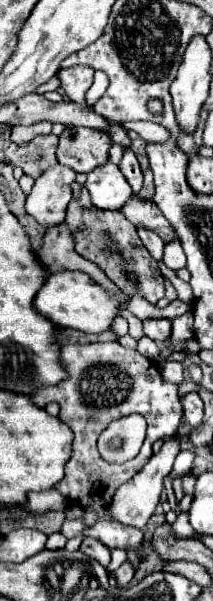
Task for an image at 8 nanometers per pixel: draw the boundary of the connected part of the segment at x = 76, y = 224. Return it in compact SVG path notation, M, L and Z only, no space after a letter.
M77 181L71 183L73 199L67 207L67 227L71 229L75 251L99 265L105 275L129 297L141 295L149 303L157 303L165 295L165 277L159 273L157 261L151 257L147 247L143 247L137 227L123 217L121 211L103 211L97 207L83 207L81 203L89 203L85 187L81 187Z

